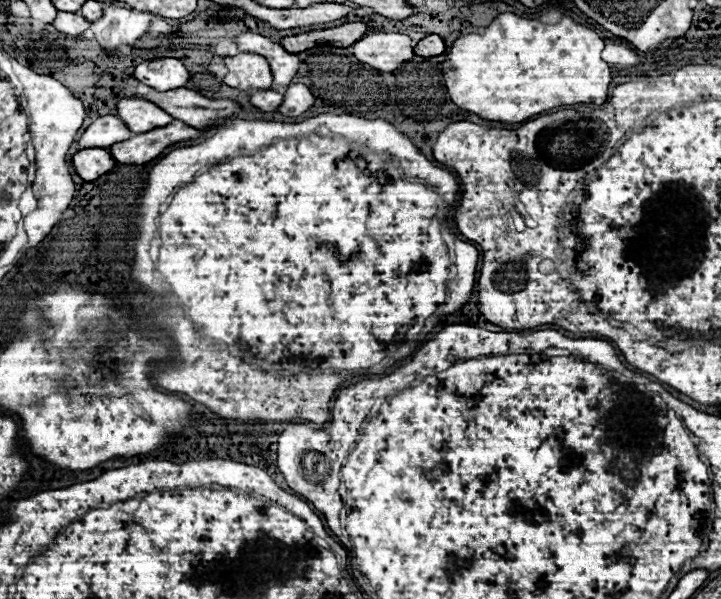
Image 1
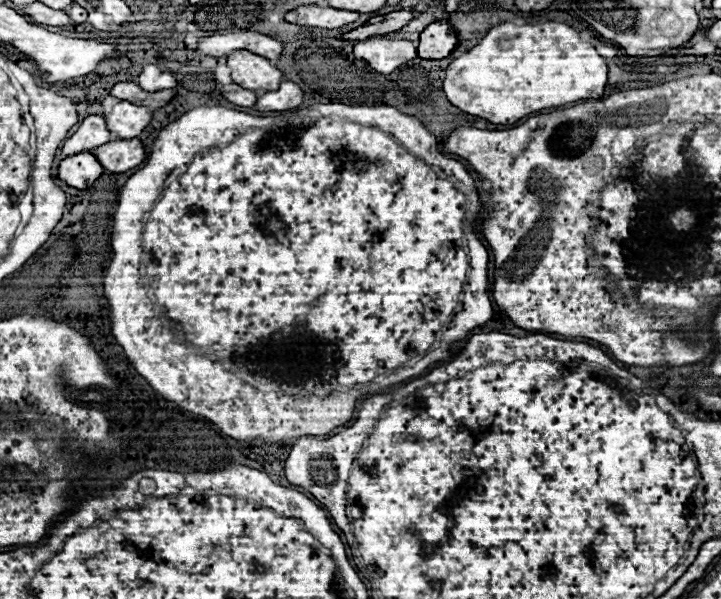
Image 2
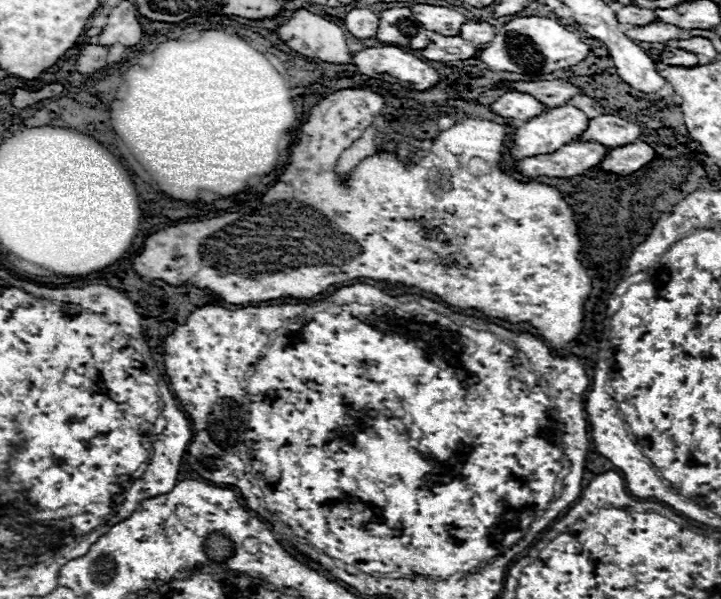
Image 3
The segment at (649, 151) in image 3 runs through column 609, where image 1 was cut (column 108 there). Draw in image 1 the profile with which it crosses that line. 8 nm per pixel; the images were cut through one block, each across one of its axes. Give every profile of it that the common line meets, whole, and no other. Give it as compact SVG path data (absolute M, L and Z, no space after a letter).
M82 148L72 156L72 166L84 182L94 182L114 168L114 160L106 148Z

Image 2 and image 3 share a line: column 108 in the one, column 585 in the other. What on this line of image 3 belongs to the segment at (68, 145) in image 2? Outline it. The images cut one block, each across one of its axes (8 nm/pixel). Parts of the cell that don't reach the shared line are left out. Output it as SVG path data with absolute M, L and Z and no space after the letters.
M602 114L590 120L588 130L578 138L582 142L598 142L608 148L614 148L618 144L630 144L632 140L638 140L642 134L638 124L632 124L624 118Z

